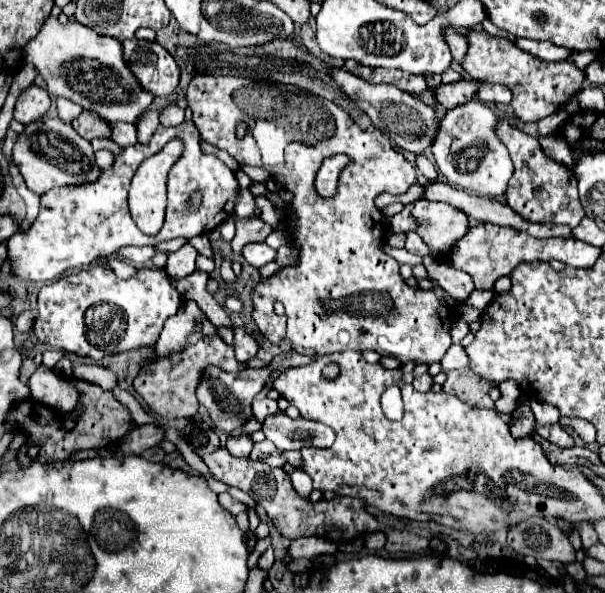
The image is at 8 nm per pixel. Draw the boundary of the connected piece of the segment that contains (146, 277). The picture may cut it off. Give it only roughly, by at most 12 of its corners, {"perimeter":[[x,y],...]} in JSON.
{"perimeter":[[94,265],[40,287],[40,343],[100,361],[154,345],[182,295]]}

